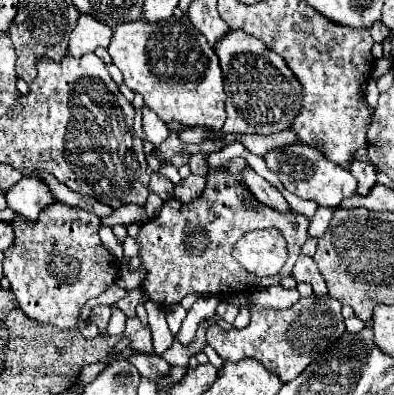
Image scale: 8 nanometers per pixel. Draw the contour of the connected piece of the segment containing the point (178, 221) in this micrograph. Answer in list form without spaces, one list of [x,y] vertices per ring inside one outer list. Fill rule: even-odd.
[[[208,172],[208,184],[204,192],[188,202],[180,204],[176,198],[164,202],[158,216],[140,224],[136,236],[138,258],[146,272],[142,288],[146,296],[158,306],[174,306],[186,294],[228,294],[242,290],[256,290],[272,284],[280,284],[284,276],[290,276],[292,266],[298,260],[300,248],[306,242],[308,218],[302,214],[280,214],[270,210],[262,202],[254,200],[250,192],[238,184],[228,172]],[[256,228],[276,228],[288,244],[288,262],[274,278],[250,276],[240,262],[232,258],[232,246],[240,236]]]

